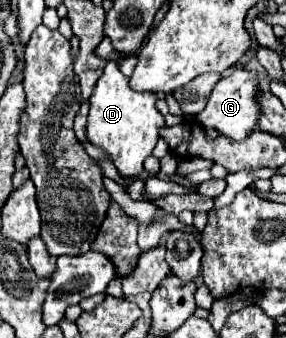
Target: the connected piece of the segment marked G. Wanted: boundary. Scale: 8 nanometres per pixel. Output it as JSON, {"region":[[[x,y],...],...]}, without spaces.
{"region":[[[233,69],[233,73],[229,77],[223,77],[215,85],[215,89],[209,95],[207,107],[197,115],[197,121],[203,127],[213,127],[223,135],[227,135],[227,137],[231,137],[235,141],[241,141],[257,125],[255,93],[257,93],[257,77],[255,77],[255,73],[251,73],[247,69]]]}

